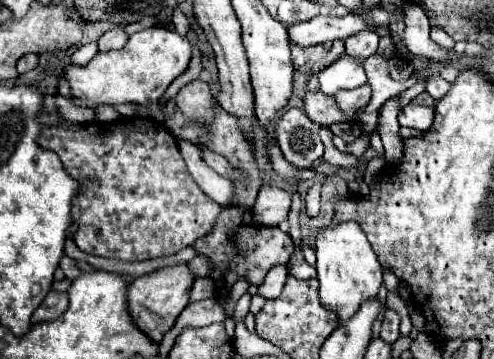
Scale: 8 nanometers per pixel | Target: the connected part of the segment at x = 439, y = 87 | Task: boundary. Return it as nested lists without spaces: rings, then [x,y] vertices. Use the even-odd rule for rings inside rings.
[[[431,74],[429,78],[427,78],[427,92],[435,98],[435,102],[439,100],[439,98],[443,98],[445,96],[445,92],[449,92],[449,82],[445,82],[439,74]]]

